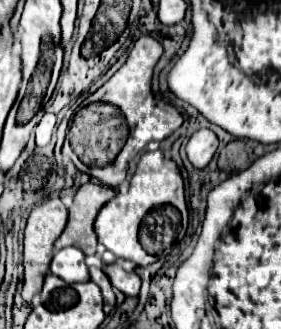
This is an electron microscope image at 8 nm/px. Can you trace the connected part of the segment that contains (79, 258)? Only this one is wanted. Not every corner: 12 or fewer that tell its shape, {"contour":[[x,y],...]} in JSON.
{"contour":[[78,248],[54,254],[50,272],[64,282],[90,280]]}

